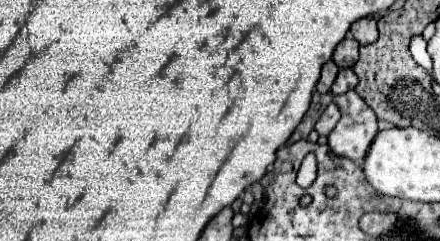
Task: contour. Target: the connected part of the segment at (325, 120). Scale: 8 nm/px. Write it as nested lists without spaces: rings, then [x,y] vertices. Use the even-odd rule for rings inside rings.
[[[330,103],[328,107],[326,107],[326,111],[322,113],[322,117],[320,117],[320,121],[316,123],[316,131],[320,133],[320,135],[328,135],[334,127],[336,127],[336,123],[340,121],[340,107],[336,107],[336,103]]]

